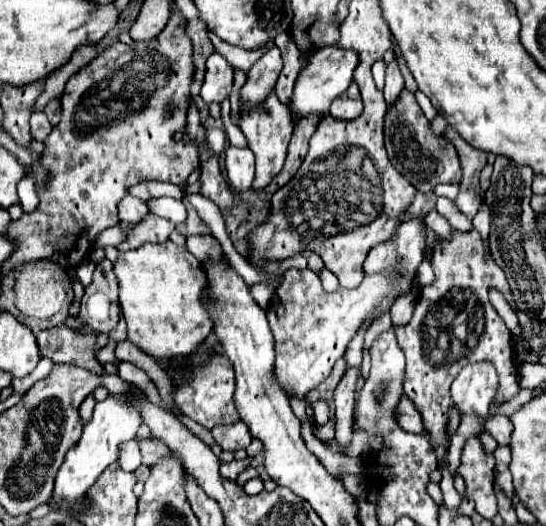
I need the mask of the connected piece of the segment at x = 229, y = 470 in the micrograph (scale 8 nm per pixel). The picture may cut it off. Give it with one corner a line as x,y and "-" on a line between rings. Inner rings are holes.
244,457
244,459
234,459
230,463
222,463
220,465
220,475
226,479
236,479
238,473
242,473
246,467
250,467
254,457

